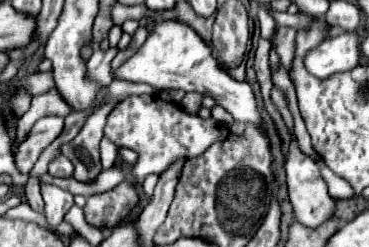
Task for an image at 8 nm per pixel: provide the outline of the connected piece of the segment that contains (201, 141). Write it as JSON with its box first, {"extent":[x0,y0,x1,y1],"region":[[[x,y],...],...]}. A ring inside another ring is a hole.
{"extent":[104,95,218,185],"region":[[[130,95],[108,115],[104,137],[138,153],[132,177],[136,185],[142,185],[148,175],[162,175],[170,165],[174,165],[174,161],[204,153],[214,141],[218,141],[218,127],[218,121],[212,117],[200,119],[198,115],[190,115],[182,105],[162,101],[158,95]]]}

